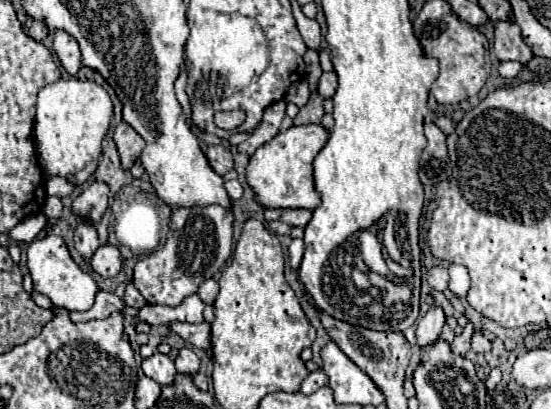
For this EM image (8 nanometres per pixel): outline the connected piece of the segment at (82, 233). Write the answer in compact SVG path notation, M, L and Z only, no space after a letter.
M79 223L75 229L75 249L81 253L81 257L89 263L89 259L93 257L93 253L99 247L99 239L97 239L97 231L93 223Z

